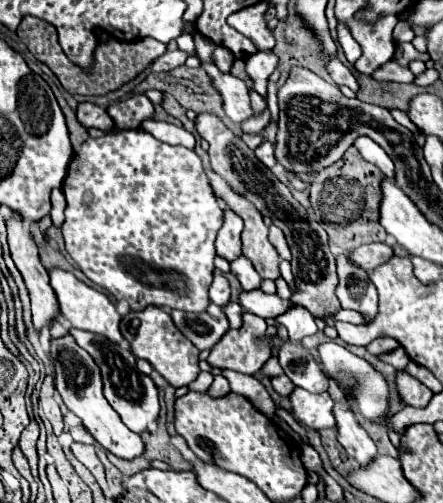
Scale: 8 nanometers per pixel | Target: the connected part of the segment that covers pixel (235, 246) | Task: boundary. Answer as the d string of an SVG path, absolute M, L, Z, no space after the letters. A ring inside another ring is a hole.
M230 208L224 210L224 224L218 230L216 236L216 252L224 256L228 262L240 256L240 232L242 232L242 220L232 212Z

